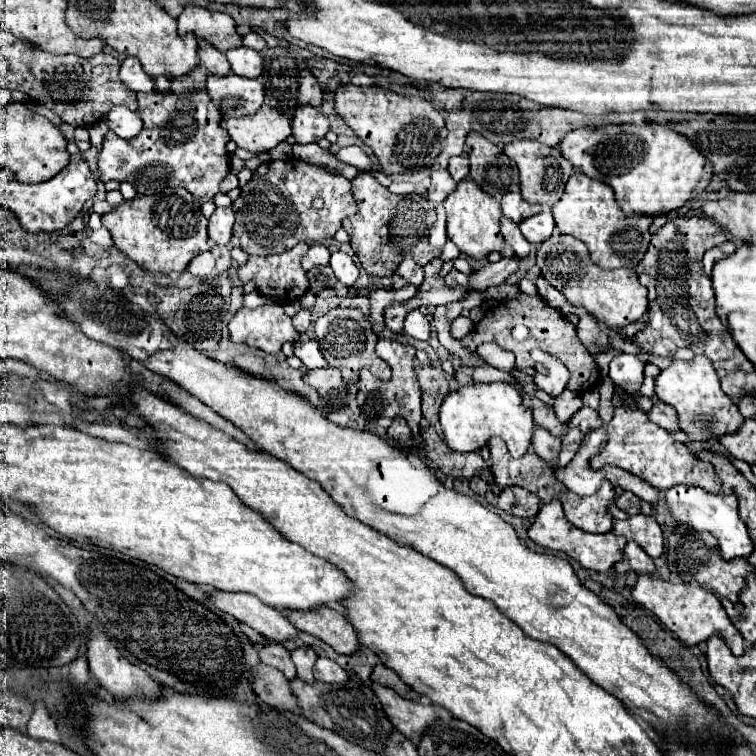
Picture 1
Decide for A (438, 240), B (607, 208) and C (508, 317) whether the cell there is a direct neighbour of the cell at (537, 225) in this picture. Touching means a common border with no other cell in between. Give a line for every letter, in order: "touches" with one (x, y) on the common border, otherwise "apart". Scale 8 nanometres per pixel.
A: apart
B: touches (553, 218)
C: apart

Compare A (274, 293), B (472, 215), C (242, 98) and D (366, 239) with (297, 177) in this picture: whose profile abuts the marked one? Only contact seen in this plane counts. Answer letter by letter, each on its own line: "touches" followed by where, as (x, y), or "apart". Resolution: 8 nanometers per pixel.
A: touches (280, 251)
B: apart
C: apart
D: touches (355, 203)

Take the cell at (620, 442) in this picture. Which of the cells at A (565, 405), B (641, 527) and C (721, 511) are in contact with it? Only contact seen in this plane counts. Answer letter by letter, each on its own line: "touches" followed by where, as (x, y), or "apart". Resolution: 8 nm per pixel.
A: apart
B: apart
C: touches (692, 486)

